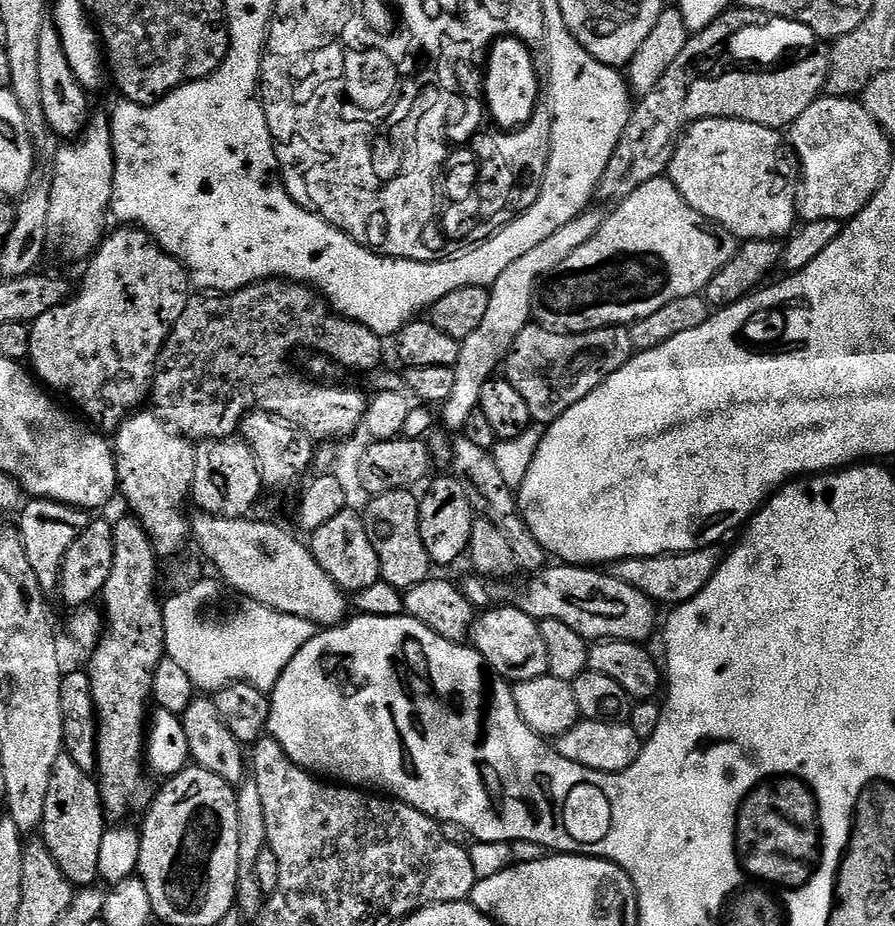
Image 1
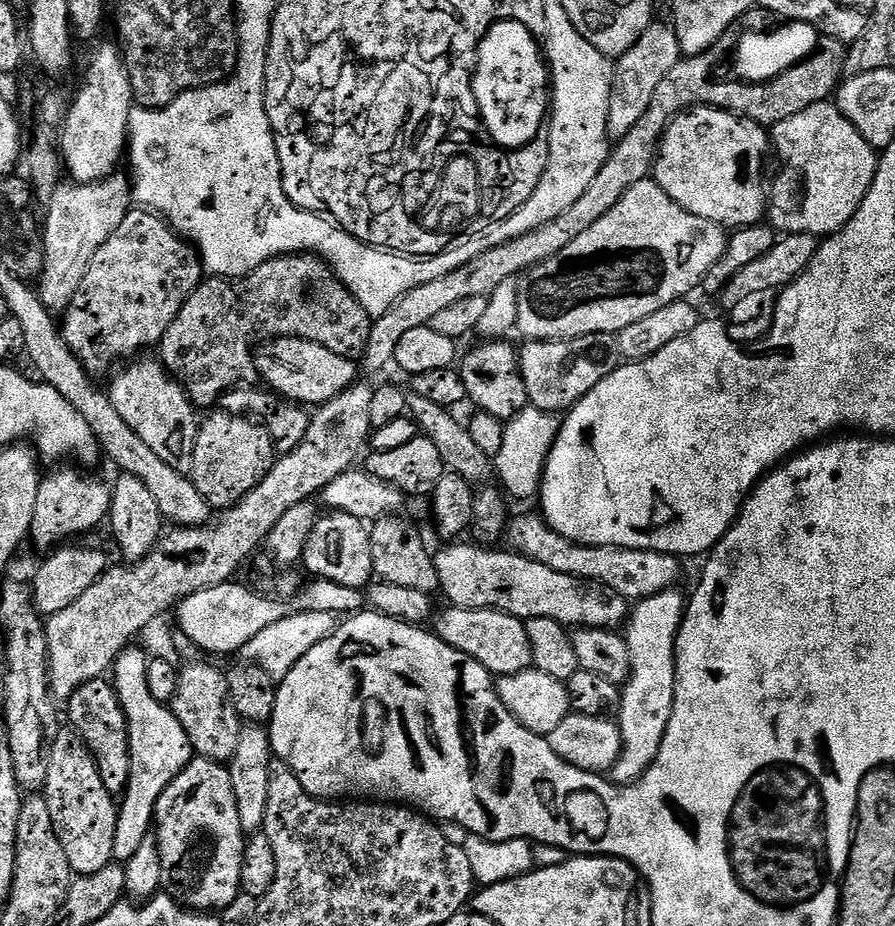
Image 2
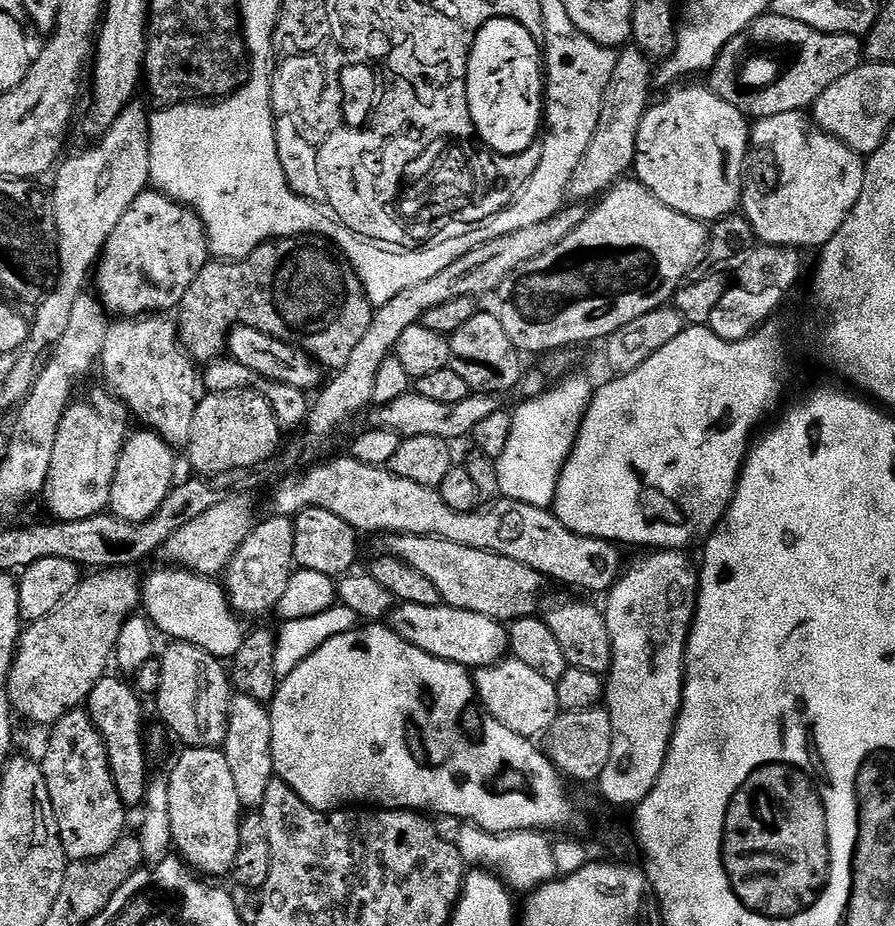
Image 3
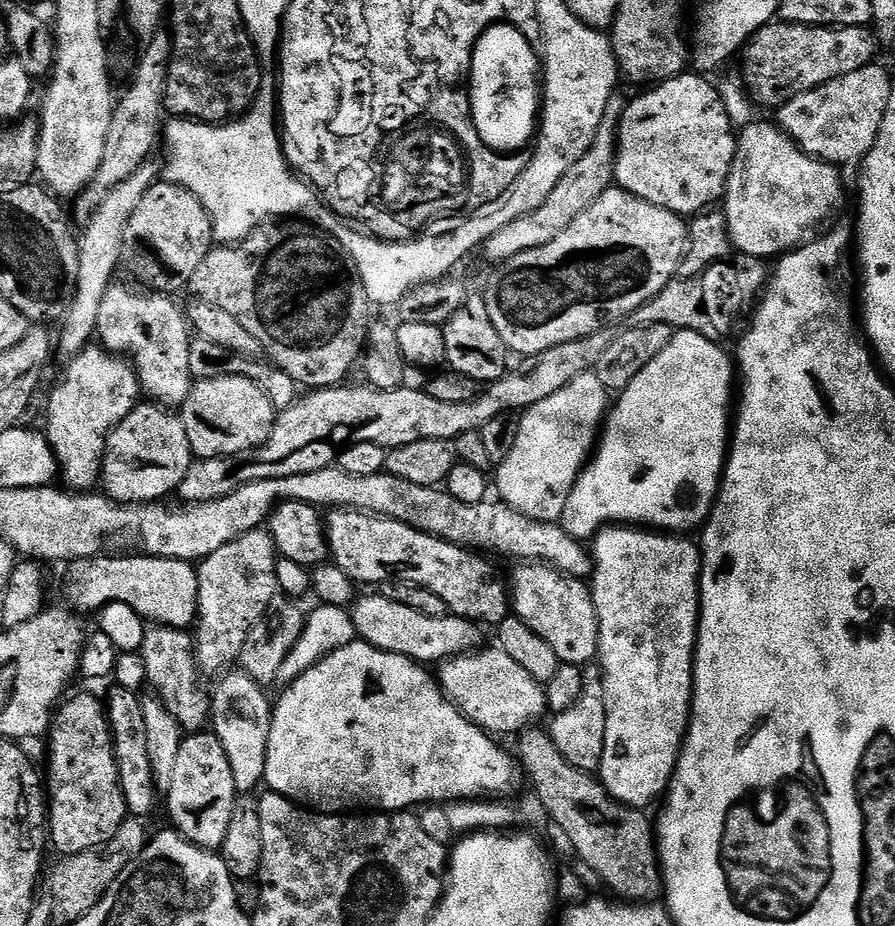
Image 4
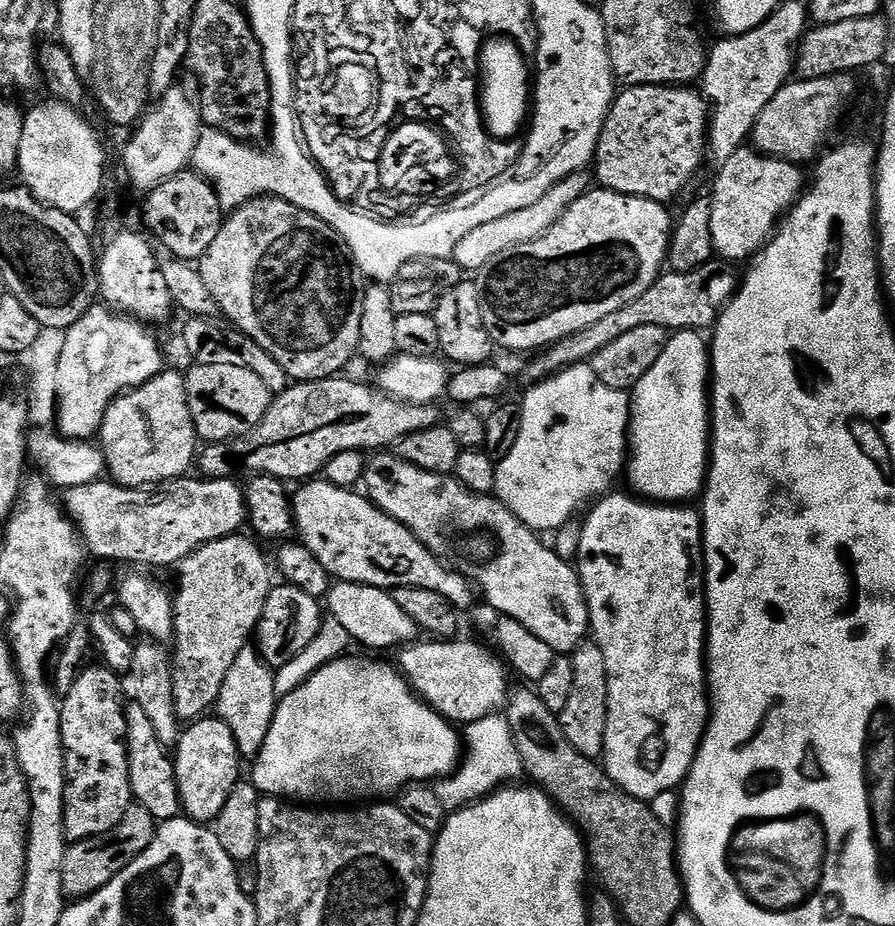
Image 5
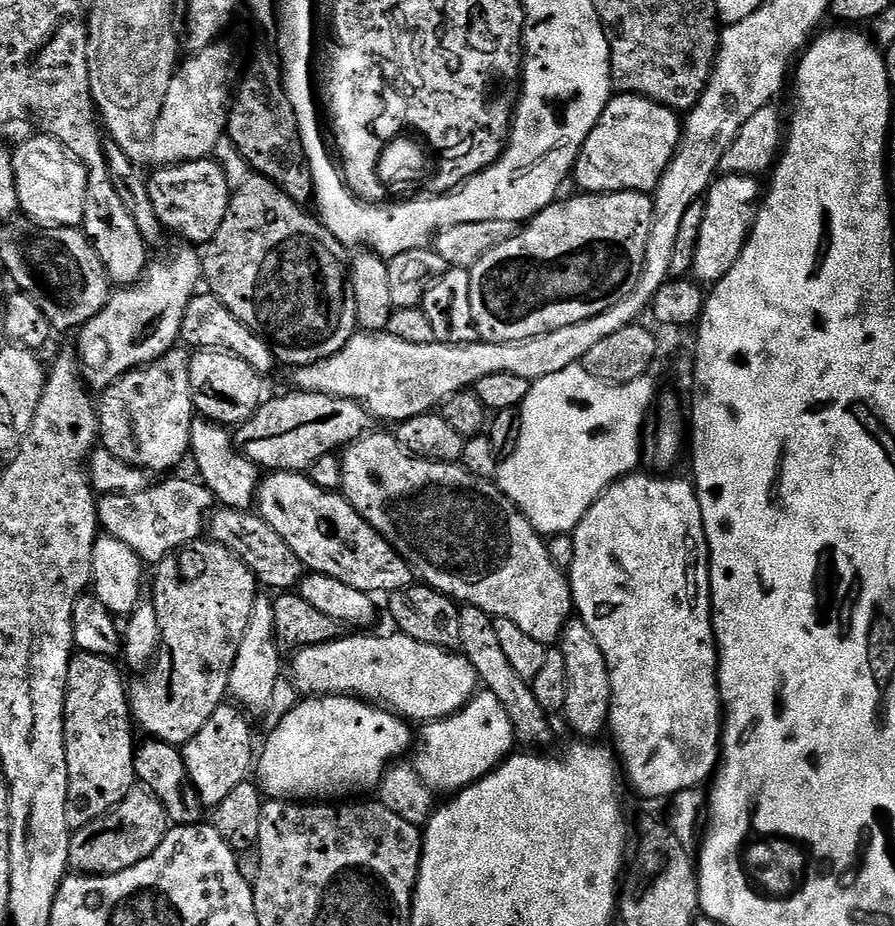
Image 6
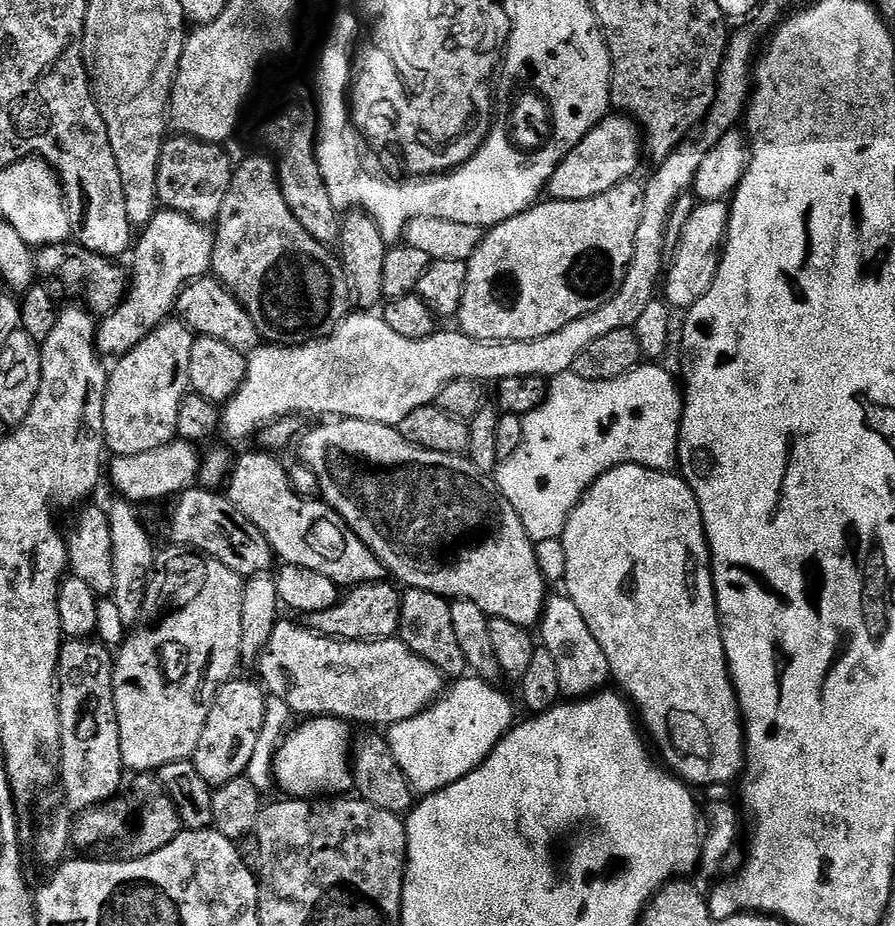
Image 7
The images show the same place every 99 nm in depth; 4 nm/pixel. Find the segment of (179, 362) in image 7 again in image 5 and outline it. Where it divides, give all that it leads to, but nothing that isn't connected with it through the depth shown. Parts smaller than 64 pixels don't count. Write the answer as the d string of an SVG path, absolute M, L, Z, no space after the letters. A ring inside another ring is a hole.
M162 370L150 382L123 392L106 410L98 433L98 444L104 453L107 475L124 488L150 488L167 480L179 480L188 467L193 467L198 456L198 437L194 418L190 418L190 406L186 398L184 376L181 373Z

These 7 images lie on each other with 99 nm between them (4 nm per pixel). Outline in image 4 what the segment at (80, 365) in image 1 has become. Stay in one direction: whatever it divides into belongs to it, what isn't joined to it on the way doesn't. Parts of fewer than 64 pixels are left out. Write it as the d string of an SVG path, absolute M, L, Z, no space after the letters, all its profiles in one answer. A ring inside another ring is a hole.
M157 182L150 186L150 190L146 190L146 194L142 194L142 202L138 202L138 210L134 210L133 217L128 223L128 234L126 237L129 245L136 244L136 272L145 280L145 285L151 286L156 290L172 290L168 288L180 288L184 283L191 281L195 277L198 266L202 266L202 258L206 258L206 254L211 252L214 247L214 237L212 235L212 215L208 212L207 206L190 190L183 188L181 184L170 184L167 182Z

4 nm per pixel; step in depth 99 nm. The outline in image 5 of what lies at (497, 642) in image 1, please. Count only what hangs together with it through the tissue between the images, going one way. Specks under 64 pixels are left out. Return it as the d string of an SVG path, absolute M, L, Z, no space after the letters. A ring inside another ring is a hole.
M333 583L328 589L326 608L335 619L342 622L342 626L346 626L346 634L350 634L357 645L395 649L397 646L407 646L417 639L418 627L414 618L410 618L410 614L406 614L406 610L402 610L402 606L394 602L391 591L383 588L365 584Z

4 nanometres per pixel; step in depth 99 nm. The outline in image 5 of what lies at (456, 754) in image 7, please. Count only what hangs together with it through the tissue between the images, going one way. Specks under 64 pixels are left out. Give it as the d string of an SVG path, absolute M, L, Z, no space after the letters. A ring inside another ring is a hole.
M507 715L487 716L478 722L467 725L462 736L466 745L466 755L461 759L451 776L441 779L438 791L446 806L467 806L476 804L492 795L501 786L516 782L525 775L518 746L514 746L514 734L510 730Z

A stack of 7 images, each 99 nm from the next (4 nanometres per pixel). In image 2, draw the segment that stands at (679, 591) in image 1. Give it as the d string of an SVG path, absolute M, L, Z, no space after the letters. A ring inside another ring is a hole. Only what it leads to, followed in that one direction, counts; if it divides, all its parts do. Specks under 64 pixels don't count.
M540 514L513 515L508 521L506 544L511 551L542 562L542 566L550 566L550 570L558 570L558 574L570 574L583 580L596 580L602 586L610 586L610 590L618 590L618 594L627 596L632 602L645 600L654 594L662 594L666 589L675 588L681 583L679 581L681 557L613 544L610 546L574 544L562 534L555 532Z

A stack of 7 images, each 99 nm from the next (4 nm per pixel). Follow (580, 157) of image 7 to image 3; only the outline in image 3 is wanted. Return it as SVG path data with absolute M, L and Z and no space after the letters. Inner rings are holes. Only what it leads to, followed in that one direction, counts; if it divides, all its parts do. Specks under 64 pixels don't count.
M703 83L700 84L692 84L689 88L677 87L672 90L677 90L677 92L670 93L661 104L653 103L645 112L642 118L642 126L638 126L634 176L643 188L650 190L650 194L654 194L654 198L658 198L658 202L670 206L670 210L678 210L678 214L686 214L690 218L701 222L715 222L723 218L723 216L733 215L740 208L740 197L744 194L744 185L746 183L744 163L748 160L748 152L750 153L750 120L742 110L738 110L738 106L730 106L730 102L726 102L718 94L714 94L711 88Z

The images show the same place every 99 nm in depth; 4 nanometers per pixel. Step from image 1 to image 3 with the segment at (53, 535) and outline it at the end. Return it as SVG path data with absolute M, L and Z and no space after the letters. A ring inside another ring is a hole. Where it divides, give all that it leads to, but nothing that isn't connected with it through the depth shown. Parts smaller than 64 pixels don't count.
M104 392L94 393L88 404L69 404L58 426L50 474L42 493L42 501L53 521L78 522L82 518L94 518L108 508L114 470L118 468L120 451L130 432L124 425L130 420L130 413L115 395Z

